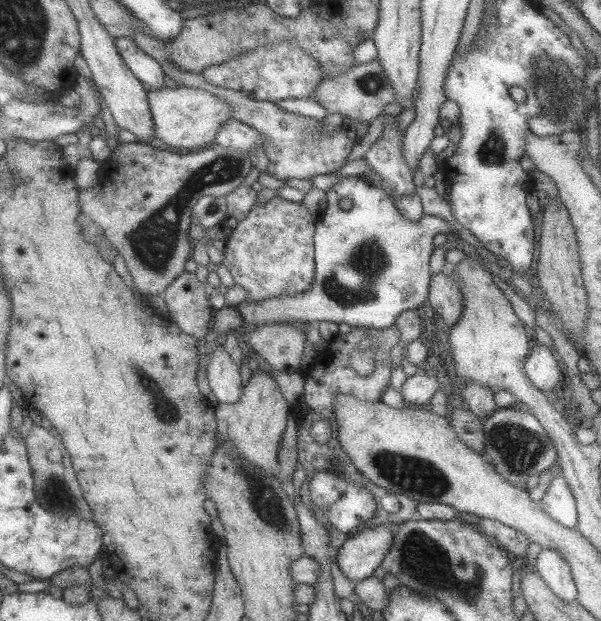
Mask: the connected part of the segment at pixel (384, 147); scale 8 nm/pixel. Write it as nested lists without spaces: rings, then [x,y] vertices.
[[[384,114],[381,117],[383,119],[381,136],[372,143],[363,159],[390,185],[390,191],[394,191],[398,197],[404,193],[414,194],[412,173],[405,167],[401,155],[404,130],[398,130],[394,117],[388,118]]]

